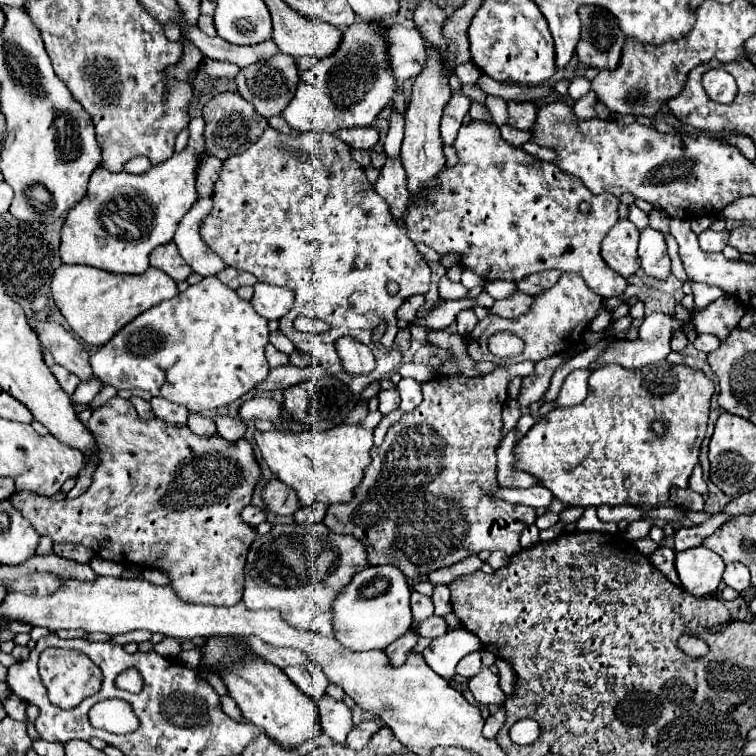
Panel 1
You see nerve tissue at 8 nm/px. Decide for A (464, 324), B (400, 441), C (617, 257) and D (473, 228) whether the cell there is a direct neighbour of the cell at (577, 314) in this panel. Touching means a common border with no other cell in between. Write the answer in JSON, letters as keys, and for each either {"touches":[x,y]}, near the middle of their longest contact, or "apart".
{"A":{"touches":[473,328]},"B":{"touches":[507,363]},"C":"apart","D":{"touches":[585,283]}}

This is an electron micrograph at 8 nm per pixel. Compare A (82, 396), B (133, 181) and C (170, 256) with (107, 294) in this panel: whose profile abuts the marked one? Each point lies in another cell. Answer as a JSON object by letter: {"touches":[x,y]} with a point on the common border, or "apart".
{"A":"apart","B":{"touches":[105,270]},"C":{"touches":[165,273]}}

